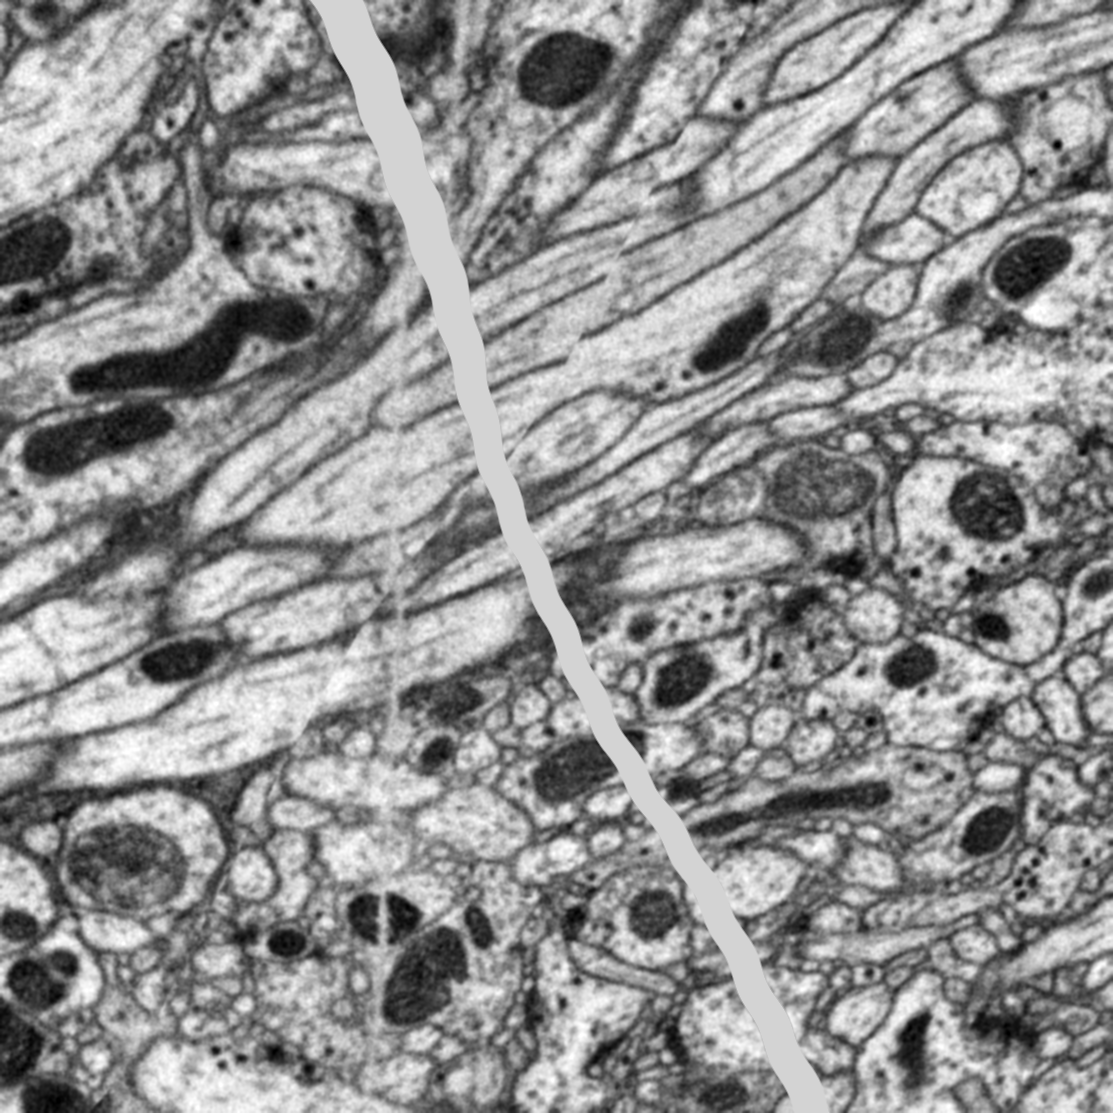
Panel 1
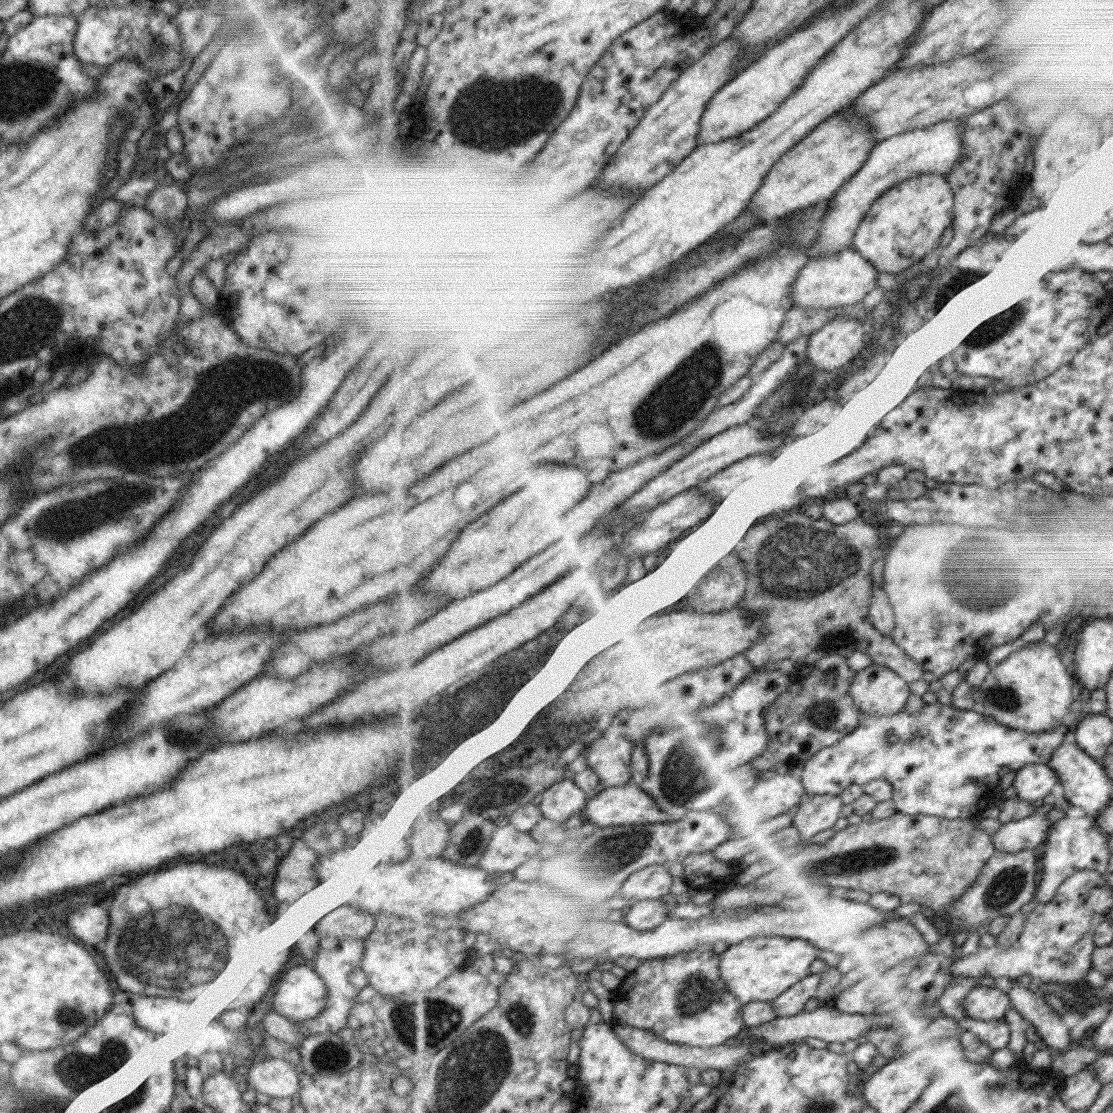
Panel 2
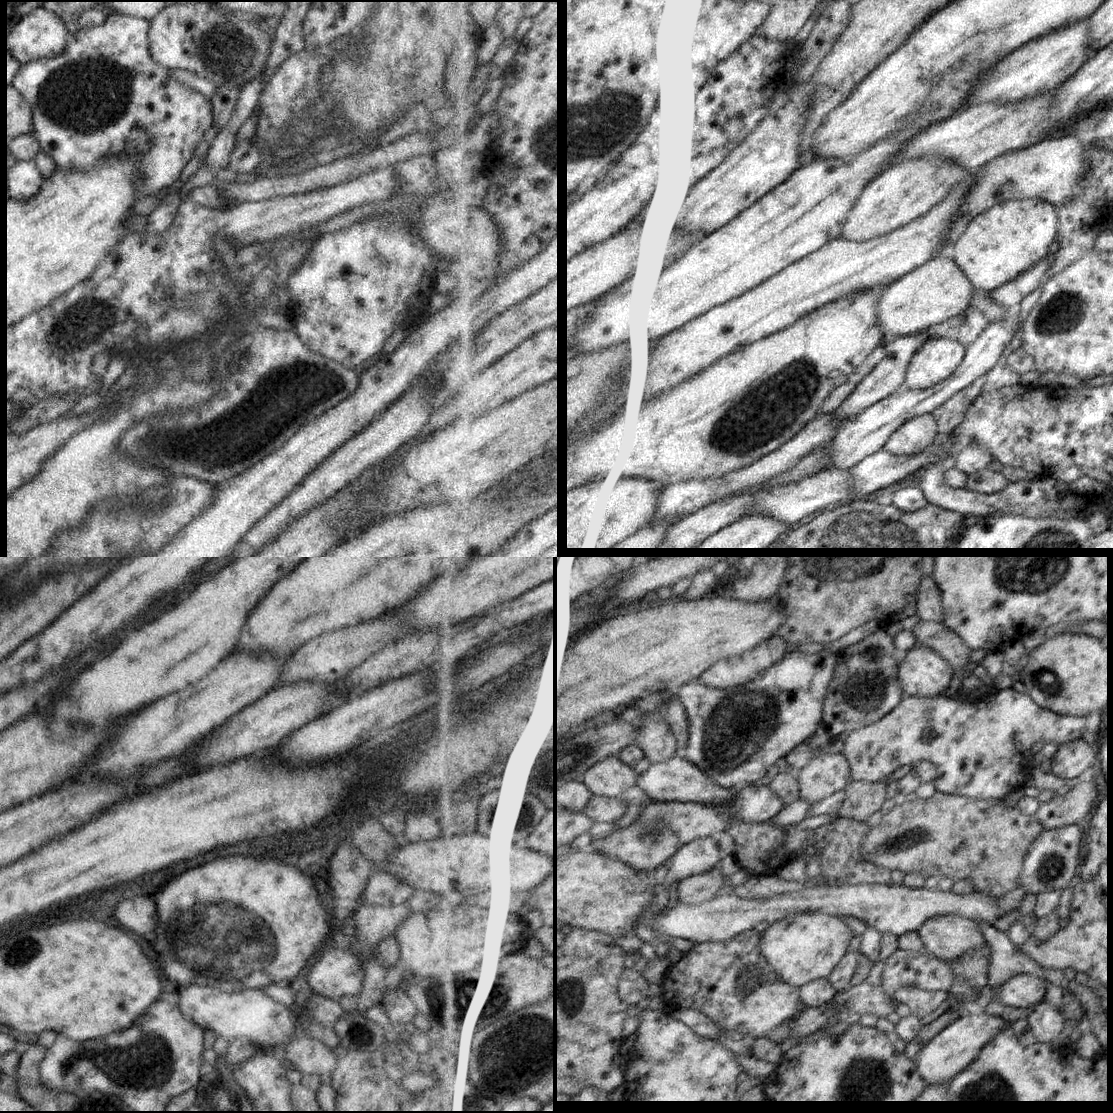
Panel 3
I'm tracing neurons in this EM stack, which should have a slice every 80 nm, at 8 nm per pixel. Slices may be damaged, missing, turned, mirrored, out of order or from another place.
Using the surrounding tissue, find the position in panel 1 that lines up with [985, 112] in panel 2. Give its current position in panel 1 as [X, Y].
[1064, 87]

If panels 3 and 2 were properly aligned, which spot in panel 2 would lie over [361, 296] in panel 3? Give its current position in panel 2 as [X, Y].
[295, 292]

